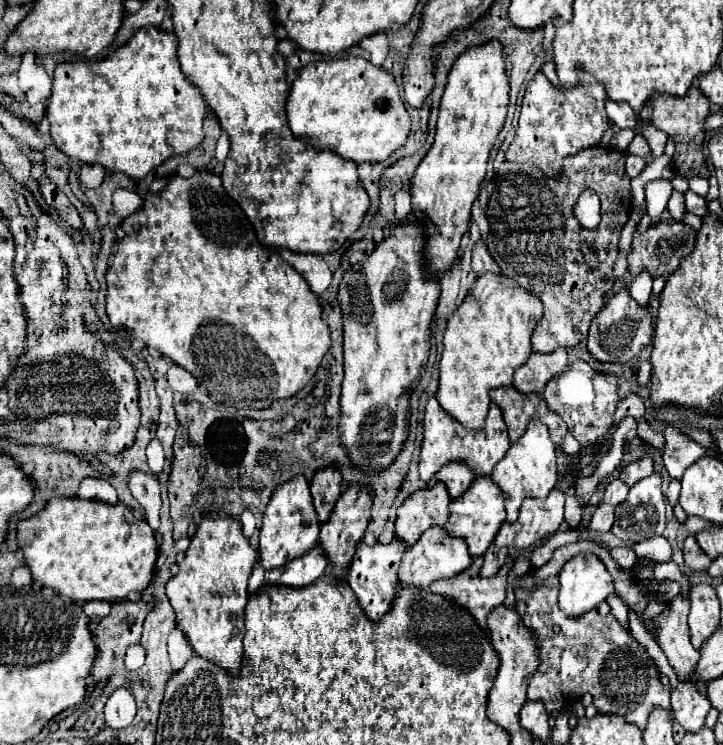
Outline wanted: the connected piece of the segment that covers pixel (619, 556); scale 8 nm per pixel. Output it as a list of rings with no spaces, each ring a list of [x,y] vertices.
[[[627,546],[611,548],[611,556],[613,556],[613,560],[615,560],[621,568],[631,568],[631,566],[635,566],[635,562],[637,562],[637,554],[635,554],[631,548],[627,548]]]

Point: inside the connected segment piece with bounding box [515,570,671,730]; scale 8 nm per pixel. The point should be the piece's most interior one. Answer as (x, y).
(591, 653)

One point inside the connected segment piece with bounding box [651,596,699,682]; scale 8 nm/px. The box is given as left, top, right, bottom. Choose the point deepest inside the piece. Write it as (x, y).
(670, 630)

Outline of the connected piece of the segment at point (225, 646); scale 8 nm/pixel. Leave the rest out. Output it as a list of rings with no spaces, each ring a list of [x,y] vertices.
[[[221,512],[203,514],[191,536],[191,546],[179,564],[179,574],[167,582],[167,596],[177,614],[177,626],[183,628],[191,648],[229,670],[239,672],[245,636],[247,582],[257,560],[257,552],[241,530],[241,522]]]

